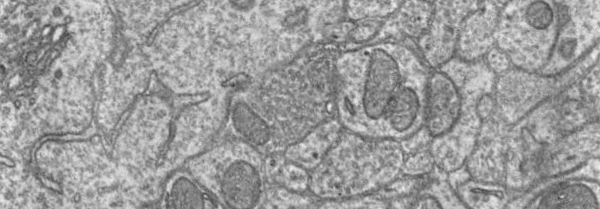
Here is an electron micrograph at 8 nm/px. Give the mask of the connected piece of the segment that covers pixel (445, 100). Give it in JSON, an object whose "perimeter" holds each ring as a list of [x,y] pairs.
{"perimeter":[[[432,71],[428,83],[425,125],[431,135],[447,132],[459,116],[460,97],[452,81],[439,71]]]}

